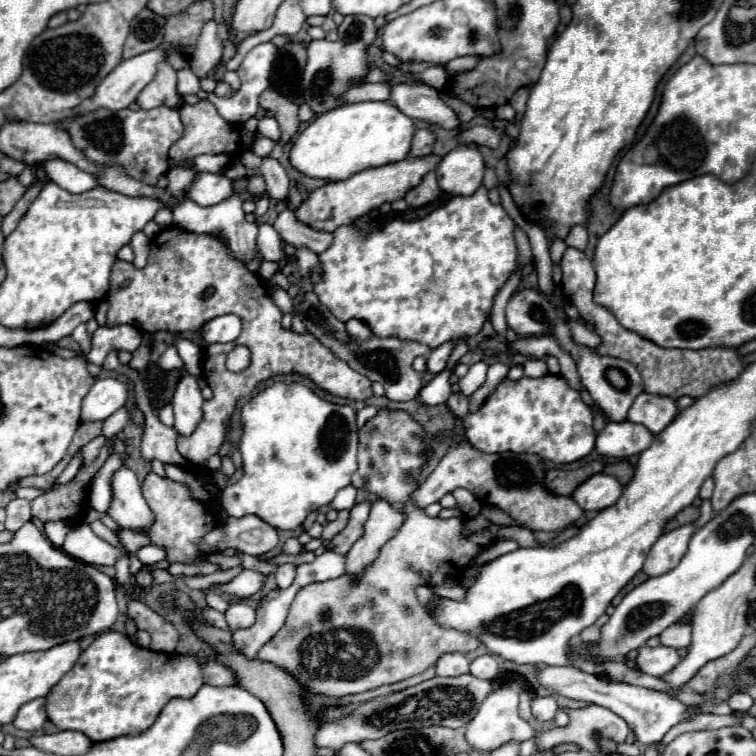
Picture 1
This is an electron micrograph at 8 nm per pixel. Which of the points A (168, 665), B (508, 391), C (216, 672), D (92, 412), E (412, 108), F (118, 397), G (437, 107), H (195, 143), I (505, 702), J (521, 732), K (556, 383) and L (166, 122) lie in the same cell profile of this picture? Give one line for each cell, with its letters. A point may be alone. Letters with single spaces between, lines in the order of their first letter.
A
B K
C
D F
E G
H
I J
L

